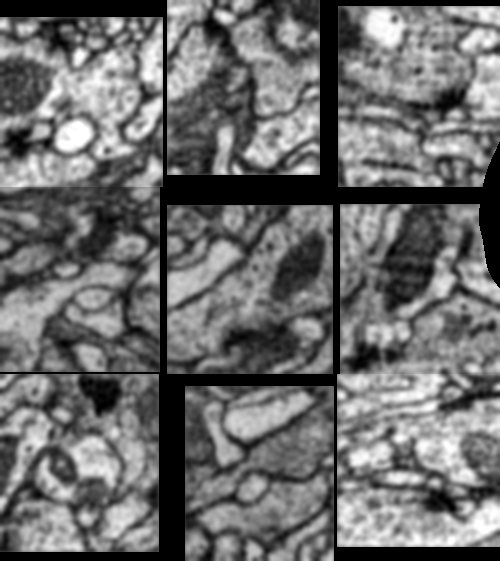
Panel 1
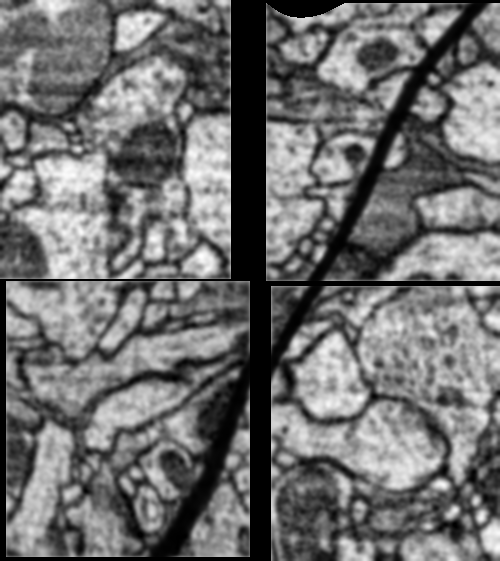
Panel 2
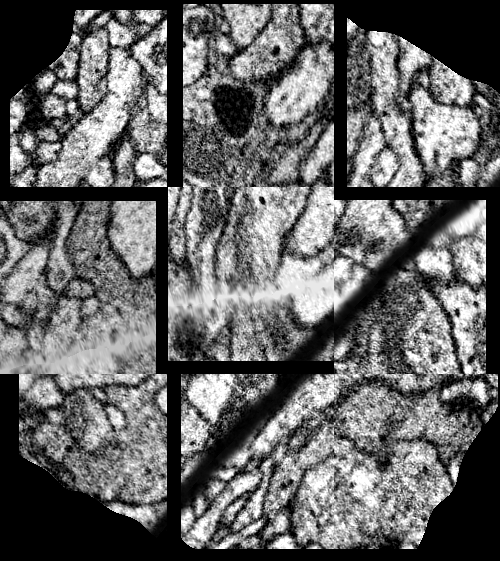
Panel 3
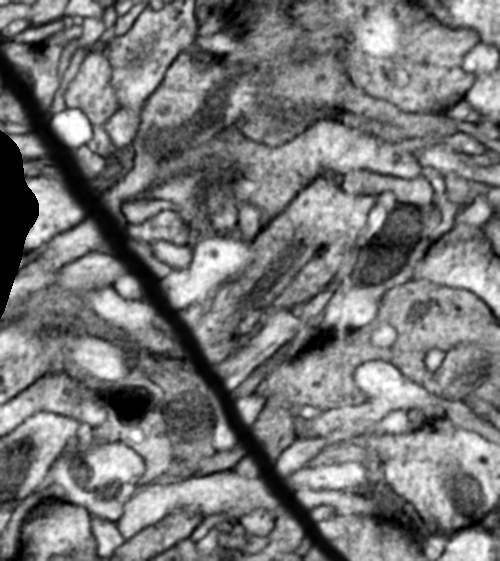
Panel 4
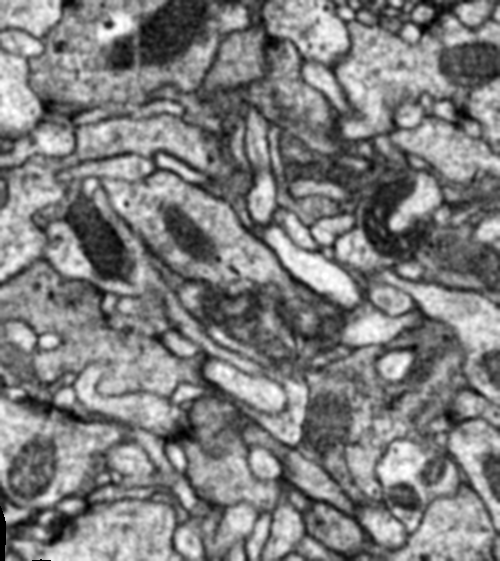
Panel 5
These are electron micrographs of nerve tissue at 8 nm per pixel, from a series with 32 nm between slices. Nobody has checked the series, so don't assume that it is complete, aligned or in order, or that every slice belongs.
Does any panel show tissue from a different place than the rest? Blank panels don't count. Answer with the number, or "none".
2

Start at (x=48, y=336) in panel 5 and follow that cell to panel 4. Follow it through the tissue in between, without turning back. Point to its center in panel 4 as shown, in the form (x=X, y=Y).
(x=436, y=357)

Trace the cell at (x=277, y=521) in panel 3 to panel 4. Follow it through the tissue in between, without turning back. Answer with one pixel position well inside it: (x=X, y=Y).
(x=459, y=113)

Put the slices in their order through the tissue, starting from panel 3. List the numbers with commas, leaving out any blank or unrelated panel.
3, 4, 1, 5

